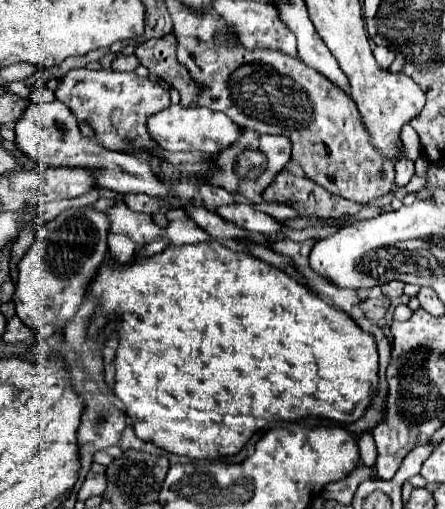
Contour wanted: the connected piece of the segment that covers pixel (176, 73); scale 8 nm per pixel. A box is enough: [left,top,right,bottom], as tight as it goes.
[134,35,194,107]

